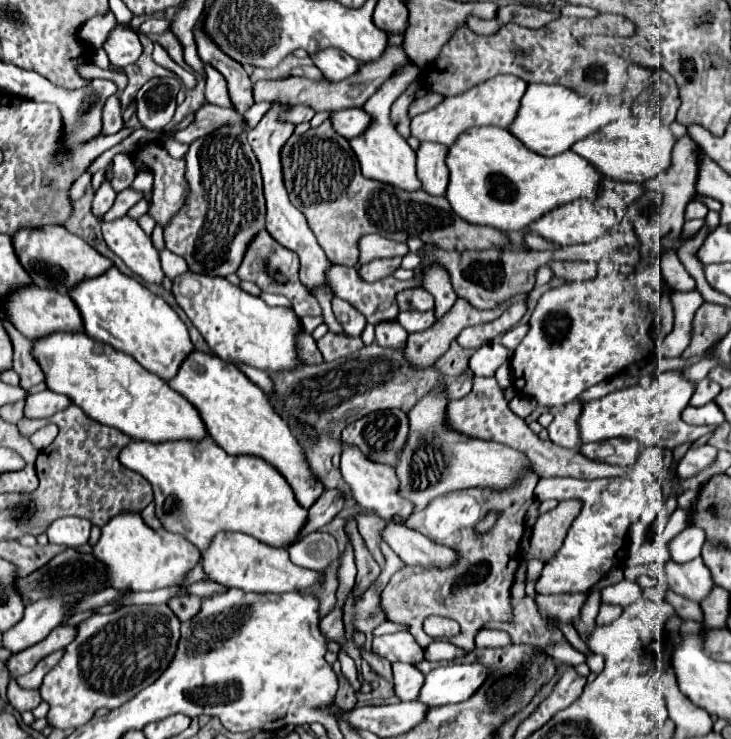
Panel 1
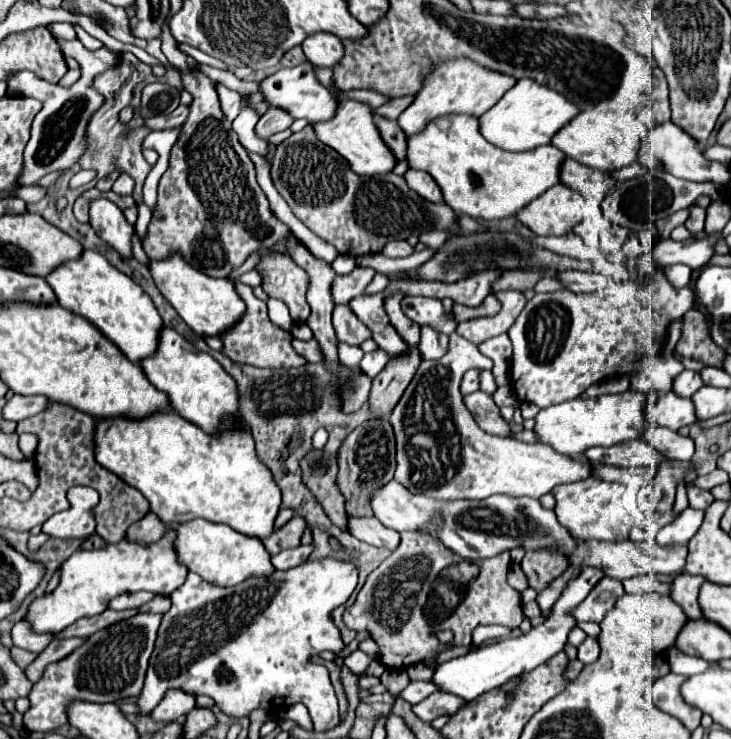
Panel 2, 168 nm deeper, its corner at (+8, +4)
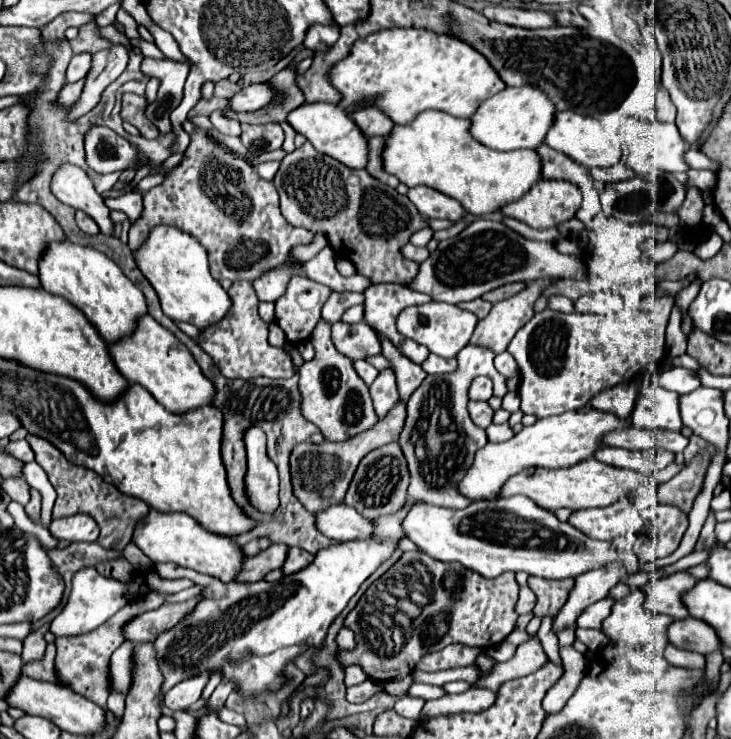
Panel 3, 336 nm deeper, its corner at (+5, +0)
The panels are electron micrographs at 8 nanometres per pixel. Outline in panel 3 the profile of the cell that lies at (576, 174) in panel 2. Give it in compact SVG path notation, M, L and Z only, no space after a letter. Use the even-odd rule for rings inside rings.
M541 144L541 148L537 152L541 152L541 174L543 174L543 178L567 180L567 182L579 186L581 190L597 190L603 186L601 182L595 182L589 176L587 168L569 160L569 156L549 148L547 144Z

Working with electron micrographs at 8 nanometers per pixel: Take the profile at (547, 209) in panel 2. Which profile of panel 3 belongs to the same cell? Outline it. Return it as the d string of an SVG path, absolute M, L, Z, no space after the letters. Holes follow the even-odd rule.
M541 180L515 204L501 208L511 218L525 222L535 230L557 228L559 224L575 218L581 206L581 190L563 180Z

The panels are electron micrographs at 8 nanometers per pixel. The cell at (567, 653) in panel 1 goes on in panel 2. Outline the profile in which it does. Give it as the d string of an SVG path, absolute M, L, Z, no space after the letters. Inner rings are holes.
M582 568L570 580L570 584L566 584L566 592L562 592L562 596L556 600L546 622L534 626L528 634L506 638L496 644L484 644L466 656L452 658L440 664L434 674L434 684L438 684L442 692L452 692L470 702L470 700L476 700L480 694L506 684L510 678L544 664L548 658L552 658L556 652L564 648L570 630L576 626L576 618L572 616L572 610L590 594L590 590L598 584L598 580L602 580L602 576L604 576L602 570L598 568Z

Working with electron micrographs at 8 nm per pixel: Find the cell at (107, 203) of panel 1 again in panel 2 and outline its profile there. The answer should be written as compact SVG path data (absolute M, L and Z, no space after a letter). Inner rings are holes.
M94 188L94 190L88 190L84 196L80 196L80 198L76 200L76 204L74 204L74 216L76 216L78 222L88 222L88 202L90 202L92 198L98 198L98 196L102 196L102 192L98 192L98 190Z

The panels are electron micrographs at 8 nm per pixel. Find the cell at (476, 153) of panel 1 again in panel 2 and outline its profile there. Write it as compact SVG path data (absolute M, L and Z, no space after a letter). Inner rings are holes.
M450 114L440 116L438 120L432 120L424 132L416 132L414 136L408 136L408 168L424 170L428 172L434 182L440 186L444 194L444 202L456 212L456 214L468 214L472 218L482 220L500 220L514 216L520 208L524 208L530 200L538 198L542 192L546 192L550 186L560 182L560 162L564 154L554 148L552 144L534 148L530 152L506 152L502 148L494 148L486 140L482 140L482 134L478 130L478 118L466 116L466 114Z

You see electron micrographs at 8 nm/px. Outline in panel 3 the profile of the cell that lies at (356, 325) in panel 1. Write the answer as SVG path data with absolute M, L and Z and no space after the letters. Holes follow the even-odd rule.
M339 320L333 324L331 338L335 348L351 360L361 360L365 356L381 352L381 342L377 334L365 322L347 324Z

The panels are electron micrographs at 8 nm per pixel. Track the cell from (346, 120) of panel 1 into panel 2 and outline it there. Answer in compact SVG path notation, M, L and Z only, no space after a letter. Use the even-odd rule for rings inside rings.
M304 62L304 64L294 66L294 68L282 68L270 76L266 76L260 82L260 92L268 104L282 108L292 118L306 118L310 124L320 122L320 120L328 120L330 116L334 116L336 104L338 104L332 98L332 94L326 92L326 88L316 80L310 62Z

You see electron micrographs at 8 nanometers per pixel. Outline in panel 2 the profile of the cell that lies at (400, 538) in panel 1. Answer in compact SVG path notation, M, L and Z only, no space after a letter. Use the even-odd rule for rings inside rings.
M348 516L346 528L352 536L356 536L358 540L362 540L366 544L372 544L372 546L396 550L396 546L400 544L400 534L382 526L382 522L376 516L372 516L372 518Z

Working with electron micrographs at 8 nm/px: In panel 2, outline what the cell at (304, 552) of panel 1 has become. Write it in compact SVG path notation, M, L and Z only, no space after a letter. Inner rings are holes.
M312 544L308 546L298 546L298 548L290 548L290 550L282 550L280 554L272 556L272 564L274 564L274 570L288 570L288 568L294 568L298 566L300 562L304 562L312 552Z

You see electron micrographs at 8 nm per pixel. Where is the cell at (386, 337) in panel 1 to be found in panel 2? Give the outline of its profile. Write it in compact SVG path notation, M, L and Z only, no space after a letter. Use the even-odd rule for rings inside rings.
M376 350L376 352L370 352L370 354L364 354L362 362L360 362L360 368L364 374L368 374L370 378L378 376L378 372L382 372L382 368L386 366L388 362L388 354L382 352L382 350Z

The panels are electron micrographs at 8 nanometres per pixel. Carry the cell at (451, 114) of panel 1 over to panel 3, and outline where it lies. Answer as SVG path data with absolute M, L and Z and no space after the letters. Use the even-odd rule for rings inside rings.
M389 28L355 42L351 56L333 68L333 86L345 96L341 102L341 108L345 112L351 112L353 106L361 100L375 100L375 106L391 116L395 124L405 126L425 110L441 110L459 118L471 118L485 100L505 90L507 84L497 76L485 56L467 44L461 44L461 40L453 40L451 36L437 36L429 30Z

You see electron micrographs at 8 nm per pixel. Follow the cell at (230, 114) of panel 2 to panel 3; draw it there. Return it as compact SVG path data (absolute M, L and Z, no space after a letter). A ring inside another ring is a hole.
M215 110L211 116L211 124L221 132L221 134L229 134L229 136L241 136L241 124L233 118L225 116L225 110Z

